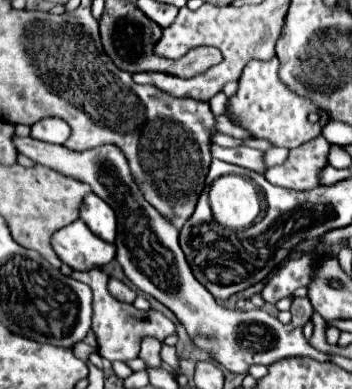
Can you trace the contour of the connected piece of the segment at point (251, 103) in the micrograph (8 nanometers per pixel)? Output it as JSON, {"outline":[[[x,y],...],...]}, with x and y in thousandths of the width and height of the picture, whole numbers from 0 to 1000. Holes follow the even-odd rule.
{"outline":[[[770,149],[759,159],[719,154],[707,159],[679,201],[679,226],[668,247],[645,252],[645,288],[656,293],[662,314],[702,334],[719,355],[747,355],[764,360],[776,375],[804,375],[804,380],[844,380],[861,365],[878,365],[884,355],[912,344],[912,324],[938,314],[935,296],[884,267],[872,252],[855,252],[832,242],[827,231],[810,226],[810,216],[787,195],[793,180],[793,154]],[[878,288],[898,288],[909,298],[901,319],[884,319],[872,308]]]}

